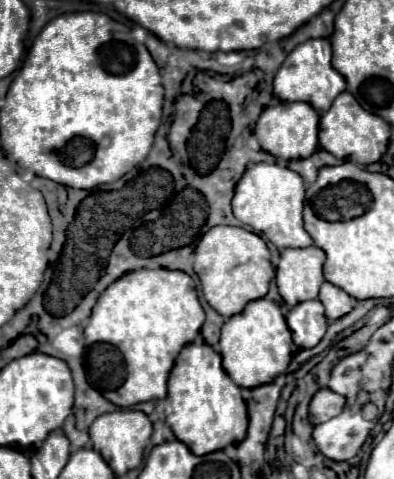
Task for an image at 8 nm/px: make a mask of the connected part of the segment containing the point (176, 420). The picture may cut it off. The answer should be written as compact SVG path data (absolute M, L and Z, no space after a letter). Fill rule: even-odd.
M188 344L182 348L168 378L168 396L164 404L166 424L176 438L198 456L224 450L246 438L248 414L240 388L222 370L220 354L208 344Z

